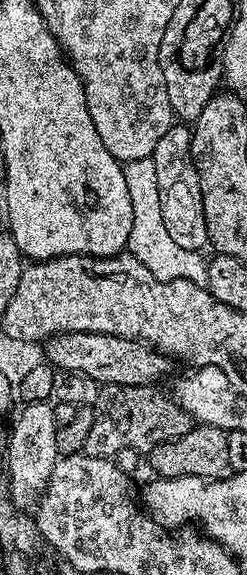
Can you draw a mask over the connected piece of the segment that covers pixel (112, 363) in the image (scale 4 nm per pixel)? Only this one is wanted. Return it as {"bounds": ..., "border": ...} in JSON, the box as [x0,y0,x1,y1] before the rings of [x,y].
{"bounds":[43,331,174,385],"border":[[[67,331],[61,335],[52,335],[43,344],[43,358],[52,367],[82,373],[95,383],[114,385],[149,385],[159,384],[163,375],[168,375],[174,366],[169,356],[163,355],[155,347],[143,343],[140,339],[127,339],[110,333],[74,333]]]}

